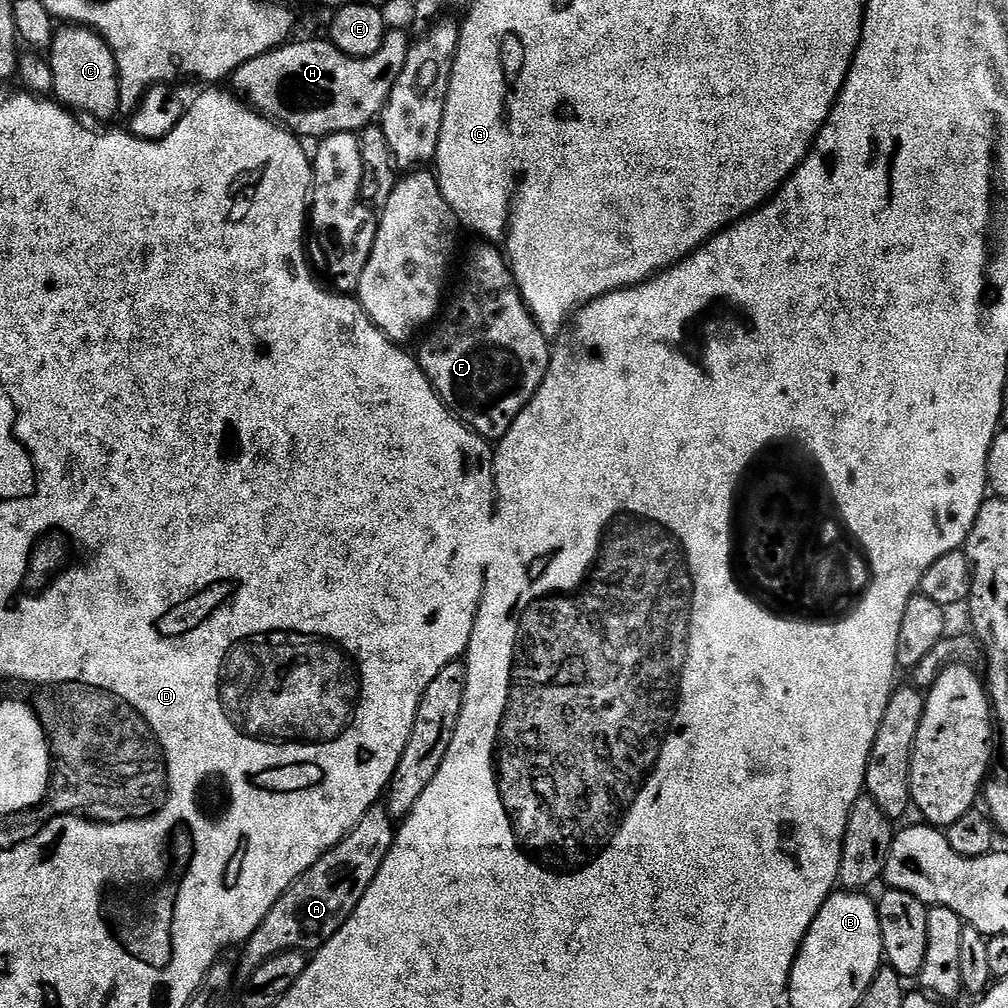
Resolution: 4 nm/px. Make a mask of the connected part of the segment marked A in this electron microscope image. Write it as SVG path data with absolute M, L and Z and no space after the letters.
M373 810L362 814L362 818L358 818L358 826L354 826L350 834L343 836L339 844L333 846L326 854L322 854L322 858L318 858L318 862L314 862L314 866L310 866L306 874L298 877L284 891L284 896L278 898L278 902L274 902L274 906L270 906L270 914L262 918L258 930L254 930L252 937L245 940L242 945L244 953L240 956L240 968L238 964L239 975L241 972L241 977L251 976L255 968L283 952L299 950L308 954L330 942L330 938L334 938L334 934L338 934L341 926L348 921L350 914L354 914L358 902L362 902L362 894L370 890L370 882L374 882L374 878L382 870L382 862L386 862L386 854L390 854L390 846L396 834L397 829L394 827L392 816L386 810Z

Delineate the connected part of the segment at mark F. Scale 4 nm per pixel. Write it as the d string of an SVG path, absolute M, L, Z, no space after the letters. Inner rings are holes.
M476 242L458 268L459 264L454 272L456 285L453 288L451 285L450 295L439 313L438 323L420 344L418 363L432 383L432 389L456 419L461 420L483 440L499 442L506 430L510 430L514 418L518 418L521 410L540 389L552 357L550 340L540 333L536 320L524 305L512 270L499 247L487 242Z

